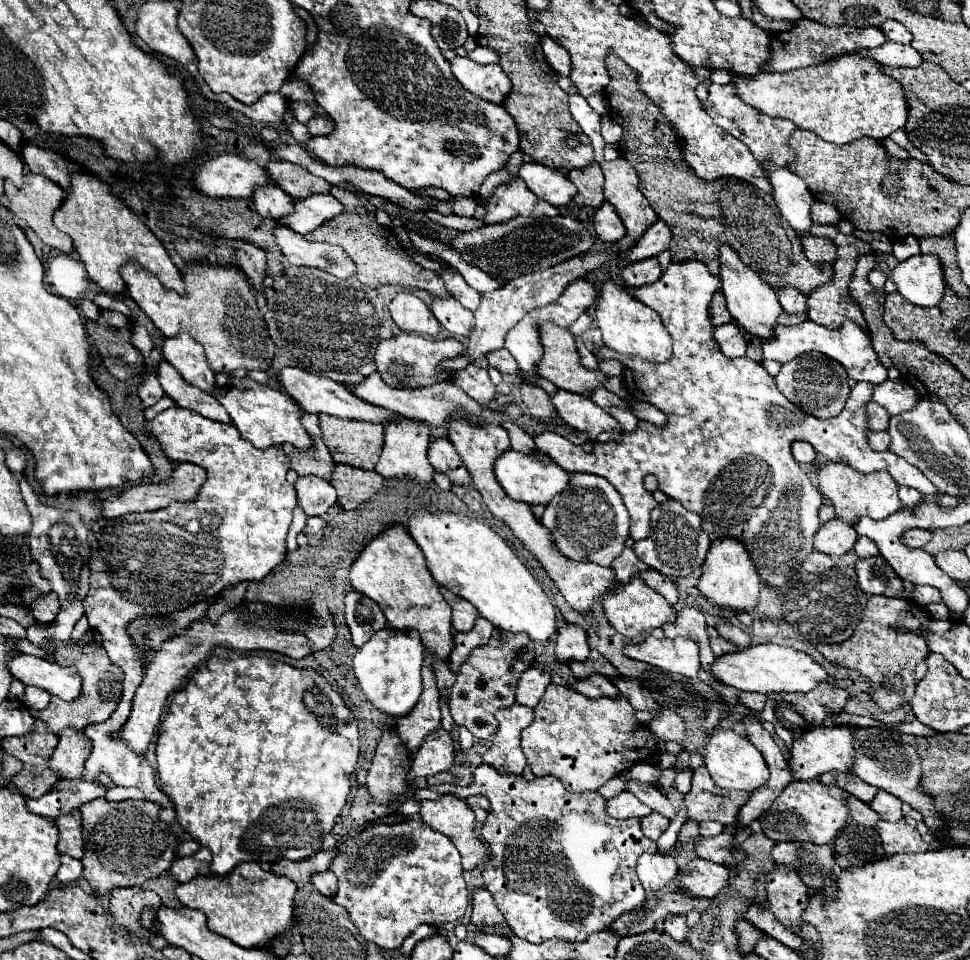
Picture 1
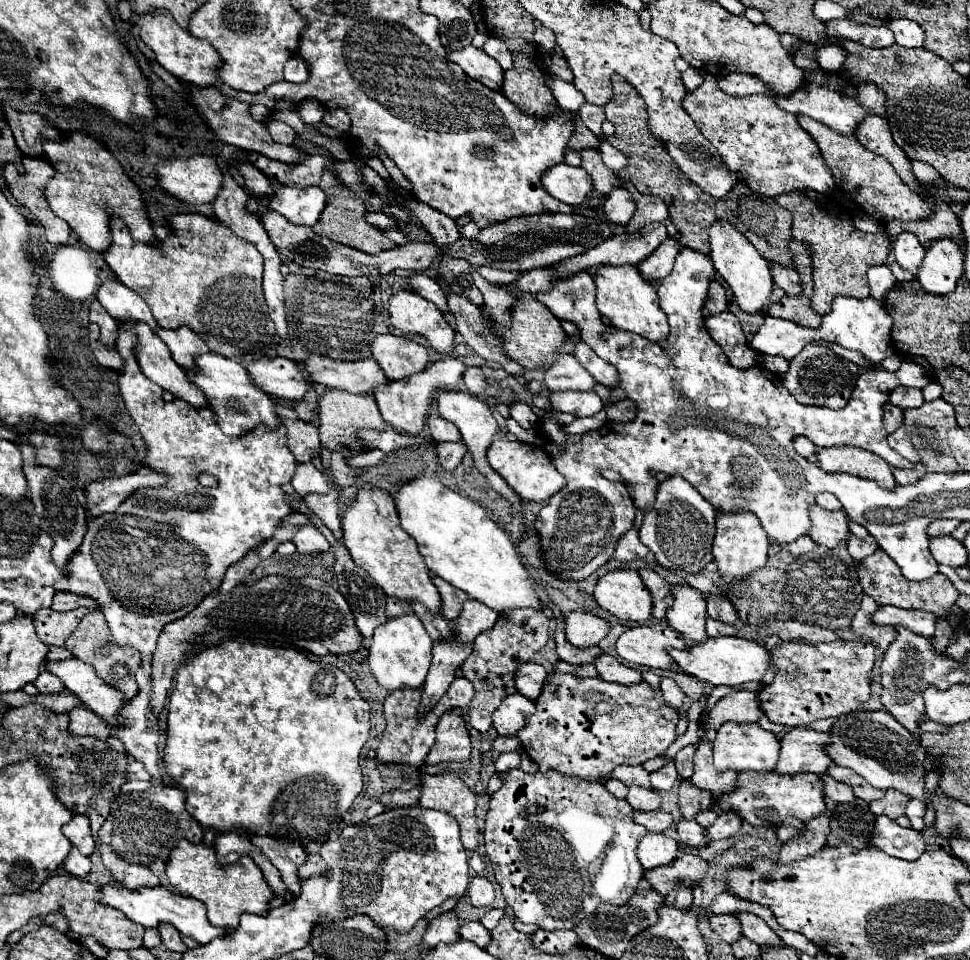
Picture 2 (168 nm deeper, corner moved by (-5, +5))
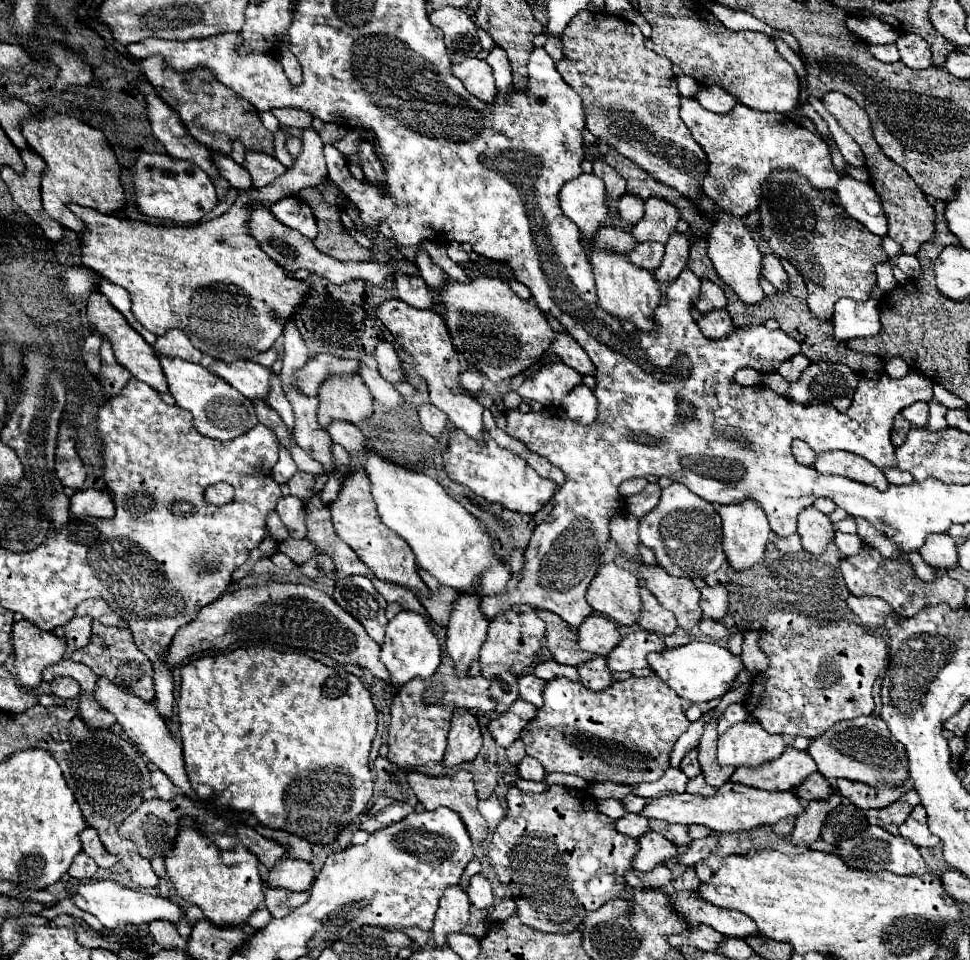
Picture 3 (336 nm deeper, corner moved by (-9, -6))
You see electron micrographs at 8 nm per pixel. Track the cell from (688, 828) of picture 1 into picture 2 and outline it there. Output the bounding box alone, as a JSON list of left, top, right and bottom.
[679,780,713,820]

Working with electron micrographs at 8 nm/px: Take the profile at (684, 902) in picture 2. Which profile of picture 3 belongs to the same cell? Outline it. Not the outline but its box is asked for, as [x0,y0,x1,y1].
[673,867,699,893]

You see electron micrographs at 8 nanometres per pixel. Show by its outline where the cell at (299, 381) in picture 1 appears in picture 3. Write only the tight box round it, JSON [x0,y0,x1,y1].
[209,359,271,399]

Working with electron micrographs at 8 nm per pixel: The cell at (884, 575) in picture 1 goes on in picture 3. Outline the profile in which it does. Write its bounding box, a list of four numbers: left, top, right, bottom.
[833,531,863,557]

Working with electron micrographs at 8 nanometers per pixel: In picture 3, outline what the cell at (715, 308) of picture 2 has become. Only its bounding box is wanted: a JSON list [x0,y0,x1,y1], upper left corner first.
[695,279,727,311]

